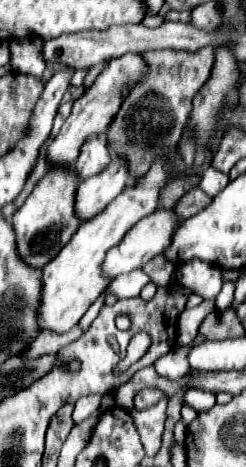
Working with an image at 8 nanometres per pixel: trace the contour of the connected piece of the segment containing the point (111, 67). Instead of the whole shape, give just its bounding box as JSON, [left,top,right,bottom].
[48,53,146,167]

